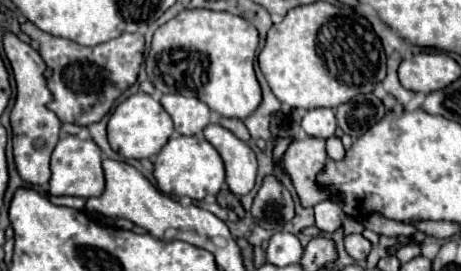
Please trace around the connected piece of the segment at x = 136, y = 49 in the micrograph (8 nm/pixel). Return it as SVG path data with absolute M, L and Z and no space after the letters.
M31 21L21 25L21 31L27 33L31 39L39 41L39 53L47 67L53 71L47 85L53 93L51 109L63 123L75 123L75 125L91 125L99 123L113 107L113 103L137 81L139 69L143 63L143 51L145 51L145 37L141 33L123 33L117 39L111 39L107 43L85 47L79 43L73 43L69 39L53 37L41 29L37 29Z

